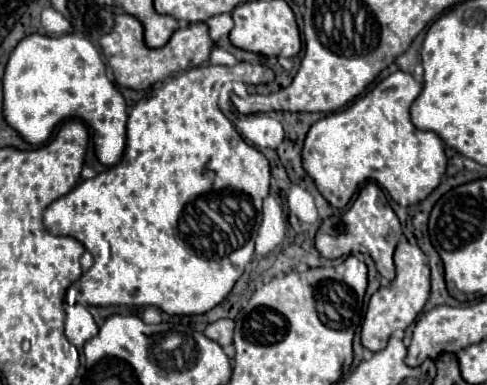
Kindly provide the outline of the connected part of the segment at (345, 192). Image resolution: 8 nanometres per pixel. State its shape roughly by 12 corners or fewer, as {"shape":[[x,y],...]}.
{"shape":[[395,71],[313,123],[303,167],[343,209],[365,181],[403,207],[447,165]]}

